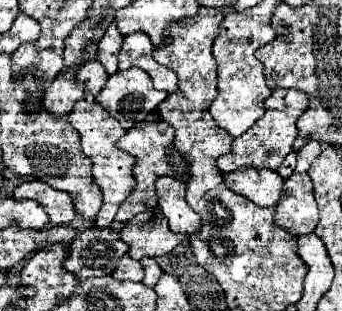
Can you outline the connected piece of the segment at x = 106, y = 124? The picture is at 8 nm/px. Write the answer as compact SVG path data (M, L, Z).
M87 63L87 67L83 67L83 71L79 71L79 79L83 79L87 83L85 87L85 95L73 105L73 111L69 113L71 119L71 127L75 127L75 131L81 137L81 149L83 153L91 159L93 163L93 179L99 185L101 193L103 193L103 207L97 215L95 225L97 227L109 227L115 219L117 207L121 201L125 201L131 193L133 193L133 167L135 167L135 157L127 155L125 151L121 151L117 147L117 139L119 135L125 133L125 129L121 127L121 123L117 123L97 101L95 101L95 91L101 91L101 87L107 83L107 71L101 63Z

